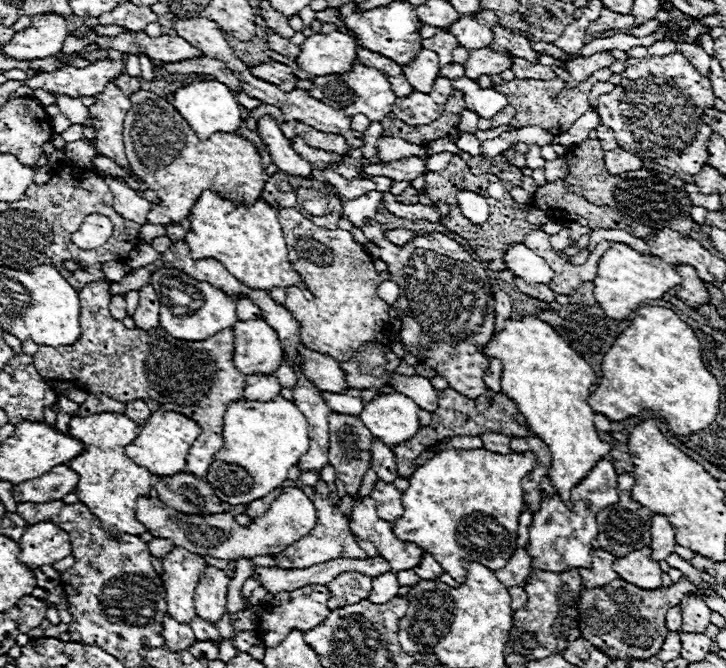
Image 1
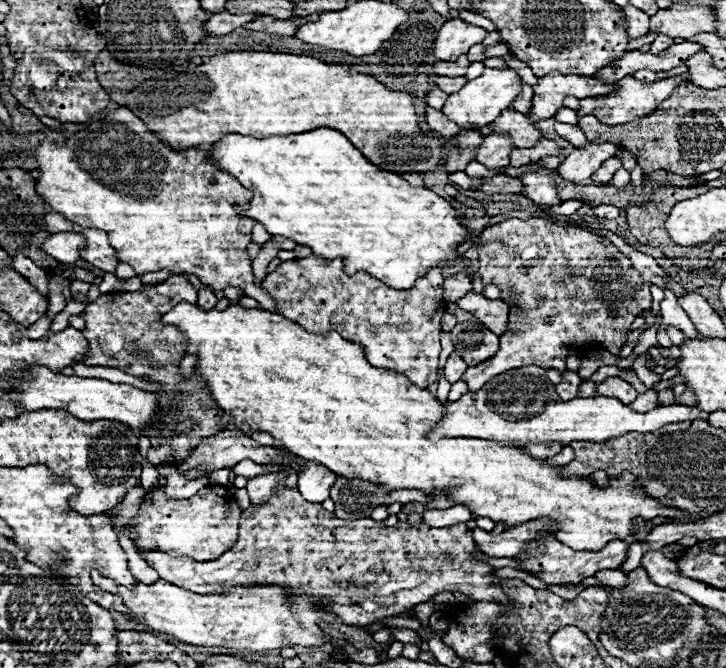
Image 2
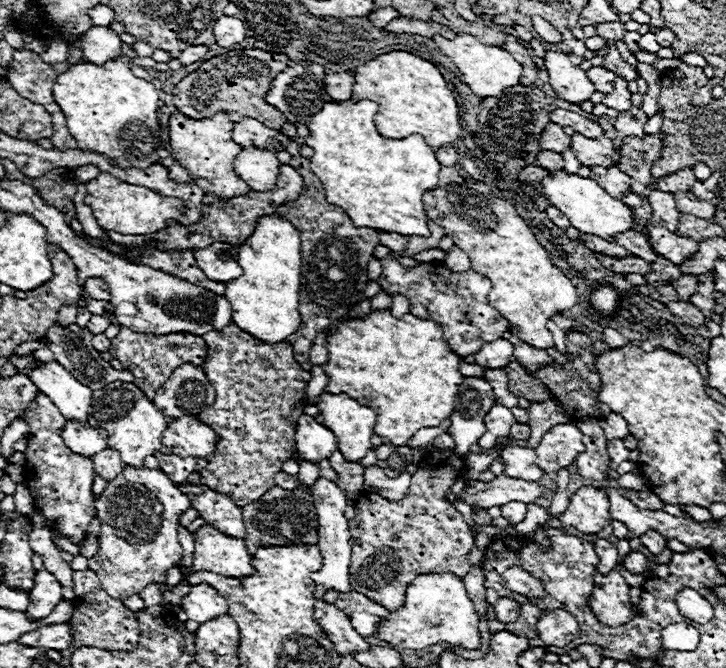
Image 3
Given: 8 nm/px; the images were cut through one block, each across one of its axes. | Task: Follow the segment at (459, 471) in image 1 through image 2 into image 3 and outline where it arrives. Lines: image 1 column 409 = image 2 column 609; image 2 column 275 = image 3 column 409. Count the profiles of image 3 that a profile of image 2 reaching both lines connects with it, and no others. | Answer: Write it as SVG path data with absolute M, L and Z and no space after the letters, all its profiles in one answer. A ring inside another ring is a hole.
M376 310L364 318L344 320L338 330L326 338L326 348L328 362L322 366L322 370L330 382L324 392L348 394L358 404L368 404L378 414L374 434L386 438L390 444L402 446L414 436L416 430L438 426L452 414L456 388L464 376L458 368L460 358L442 340L442 328L436 322L422 320L412 314L396 318L390 310Z

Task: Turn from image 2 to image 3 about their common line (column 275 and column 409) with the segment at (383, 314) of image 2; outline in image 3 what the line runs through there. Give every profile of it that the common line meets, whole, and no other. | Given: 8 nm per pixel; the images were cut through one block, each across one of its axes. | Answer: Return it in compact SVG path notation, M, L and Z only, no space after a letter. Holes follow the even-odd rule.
M378 244L372 252L374 258L382 262L382 276L378 284L388 294L404 294L412 306L410 314L434 320L444 330L444 340L458 356L468 356L480 350L488 340L498 340L506 330L510 330L510 322L504 320L492 306L488 306L488 292L492 288L490 280L478 272L450 272L442 264L420 264L414 270L406 270L392 254L390 248Z

